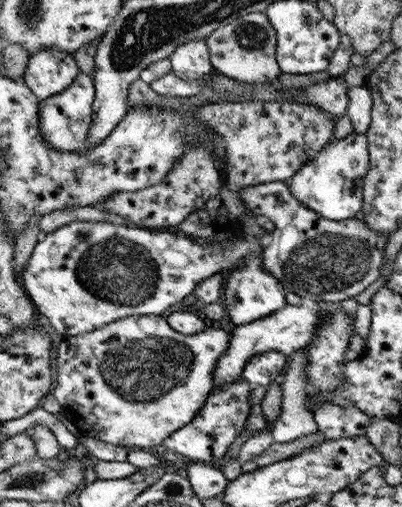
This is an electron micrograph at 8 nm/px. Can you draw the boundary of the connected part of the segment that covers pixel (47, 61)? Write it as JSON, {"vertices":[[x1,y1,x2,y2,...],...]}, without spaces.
{"vertices":[[54,47,42,49,28,57,20,82,26,85,39,101,48,99,57,92,62,92,74,80,79,73,75,64,76,61,71,52,58,51]]}

